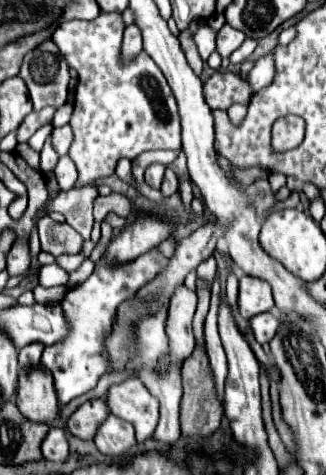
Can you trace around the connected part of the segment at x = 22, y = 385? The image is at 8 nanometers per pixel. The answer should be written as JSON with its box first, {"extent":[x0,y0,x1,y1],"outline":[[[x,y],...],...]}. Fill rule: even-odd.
{"extent":[16,365,60,425],"outline":[[[42,365],[22,367],[18,373],[16,405],[26,419],[52,425],[60,409],[58,409],[58,397],[50,379],[50,371],[46,371]]]}

